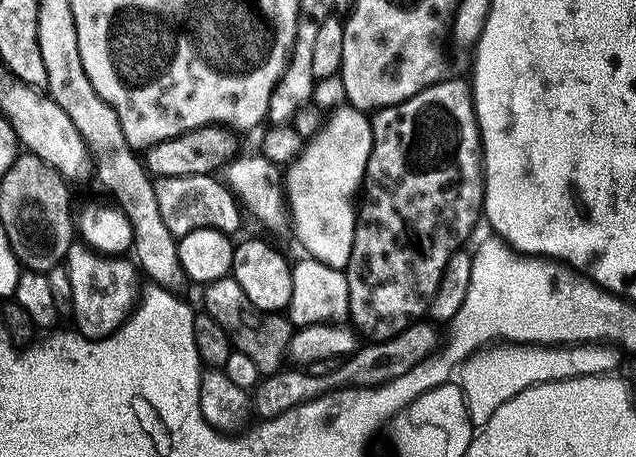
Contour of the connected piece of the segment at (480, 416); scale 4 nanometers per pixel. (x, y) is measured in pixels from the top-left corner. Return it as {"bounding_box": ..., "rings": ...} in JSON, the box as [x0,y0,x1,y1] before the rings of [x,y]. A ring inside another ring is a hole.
{"bounding_box":[459,342,618,430],"rings":[[[505,342],[500,346],[486,346],[470,356],[459,369],[459,383],[461,392],[465,395],[469,421],[473,424],[474,429],[480,430],[491,418],[491,414],[495,414],[495,410],[499,410],[499,406],[503,406],[503,402],[515,398],[515,394],[519,394],[536,384],[579,378],[580,376],[603,376],[612,373],[616,369],[613,368],[617,364],[616,354],[618,355],[612,347],[598,343],[583,343],[574,346],[534,346]]]}

